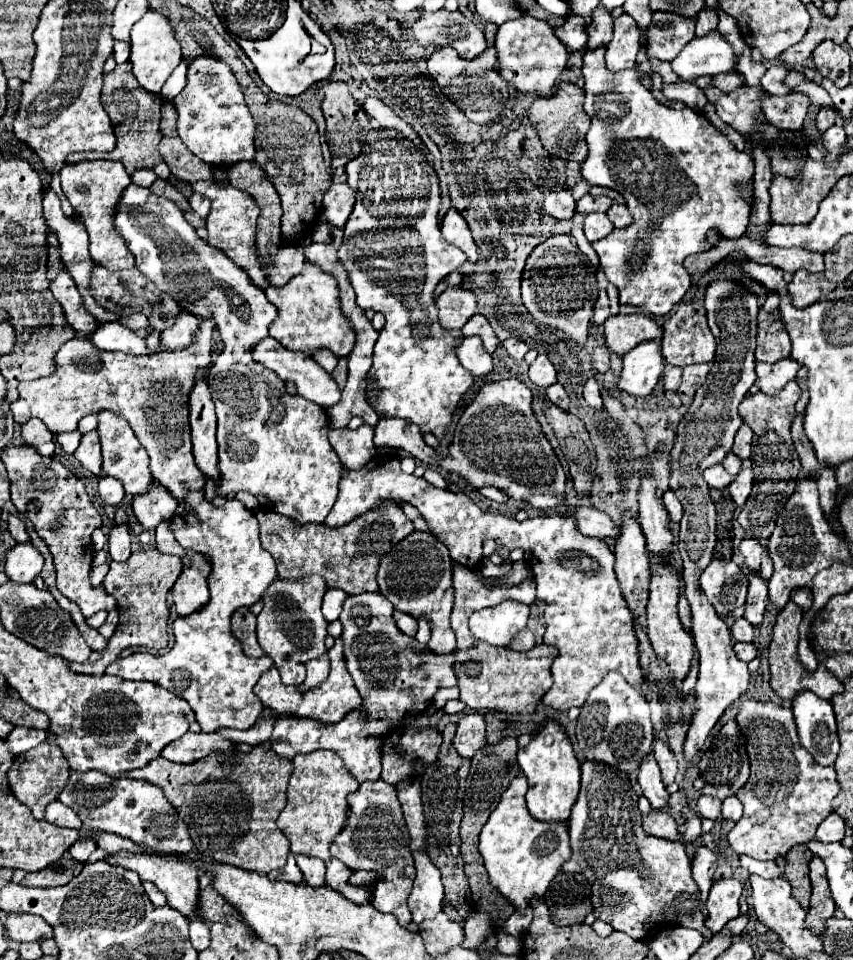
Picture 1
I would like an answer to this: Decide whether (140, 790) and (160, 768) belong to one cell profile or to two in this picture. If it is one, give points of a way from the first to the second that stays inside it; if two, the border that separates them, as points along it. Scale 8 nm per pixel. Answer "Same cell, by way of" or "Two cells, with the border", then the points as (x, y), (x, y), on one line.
Two cells, with the border (124, 776), (149, 781), (149, 783), (161, 787), (165, 797), (175, 806), (181, 819), (187, 825), (194, 843), (194, 849)

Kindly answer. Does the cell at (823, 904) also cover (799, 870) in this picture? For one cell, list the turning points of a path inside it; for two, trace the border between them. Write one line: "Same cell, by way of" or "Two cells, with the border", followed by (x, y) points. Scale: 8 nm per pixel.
Two cells, with the border (808, 910), (810, 907), (810, 898), (812, 893), (812, 885), (809, 877), (809, 865), (811, 859), (814, 856)

